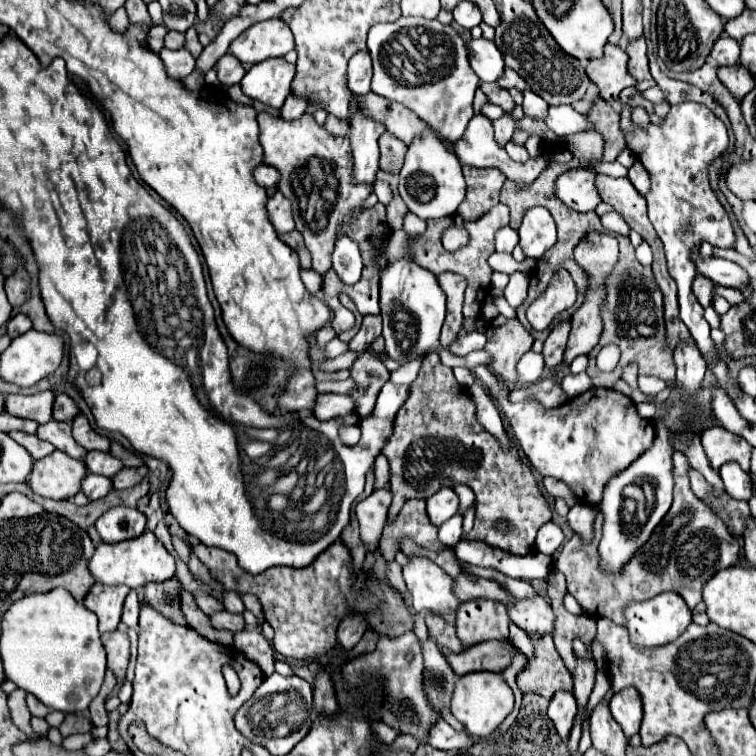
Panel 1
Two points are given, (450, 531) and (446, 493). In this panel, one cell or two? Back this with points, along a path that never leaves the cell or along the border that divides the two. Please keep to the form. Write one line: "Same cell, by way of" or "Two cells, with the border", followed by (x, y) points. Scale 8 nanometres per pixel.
Two cells, with the border (438, 527), (441, 527), (441, 524), (444, 524), (447, 520), (449, 520), (449, 518), (451, 518), (451, 516), (454, 516), (456, 513), (458, 513)

